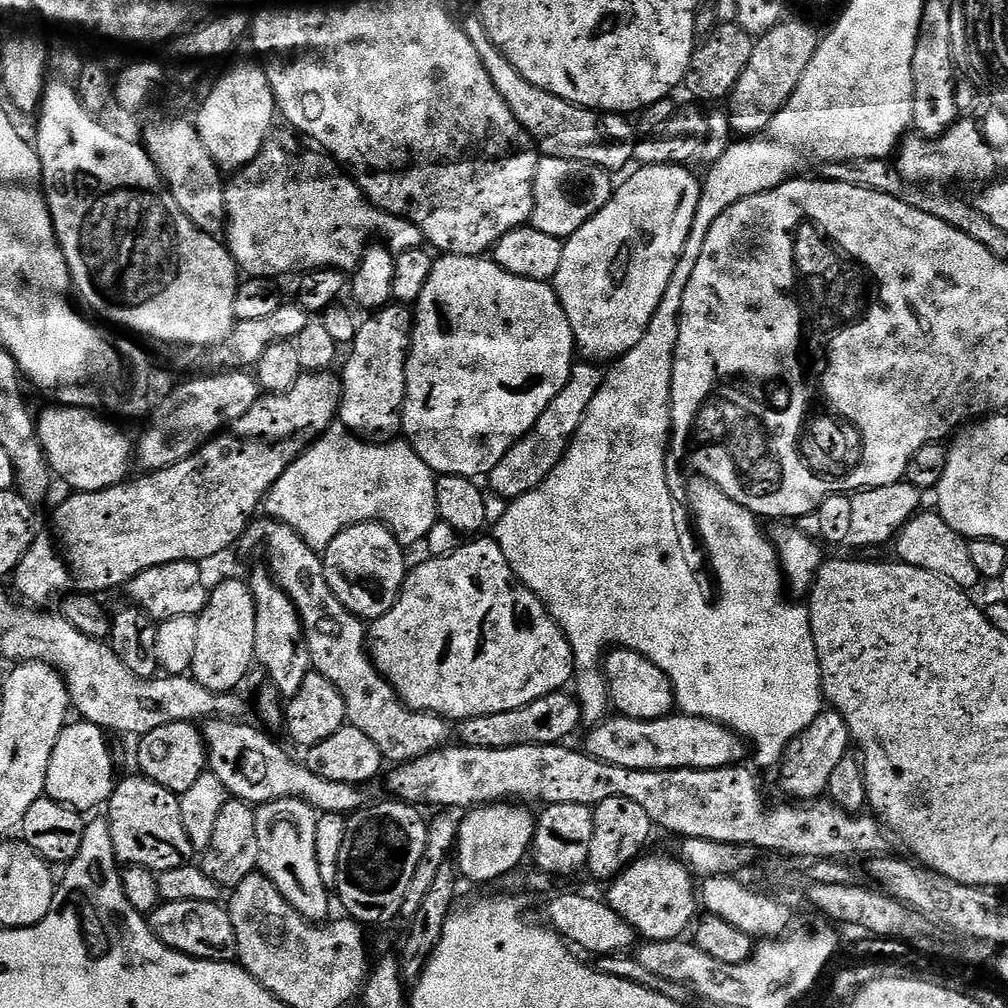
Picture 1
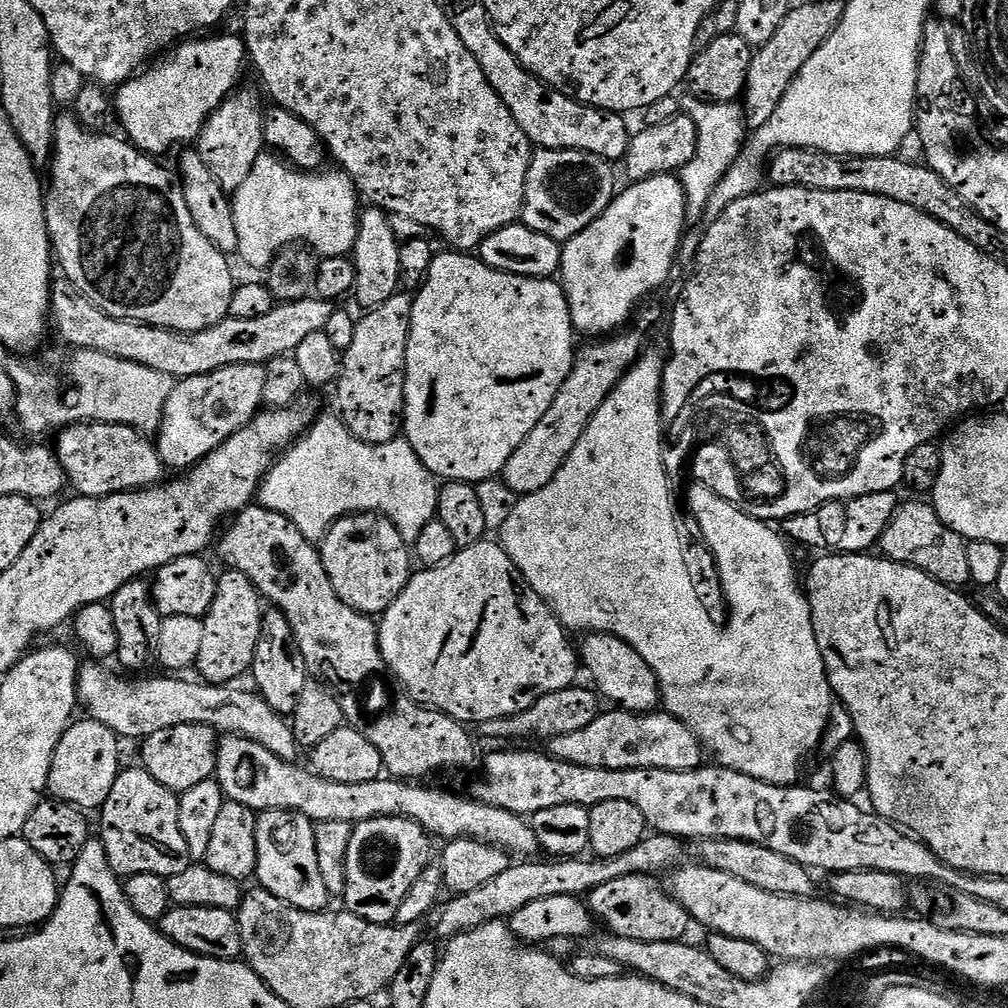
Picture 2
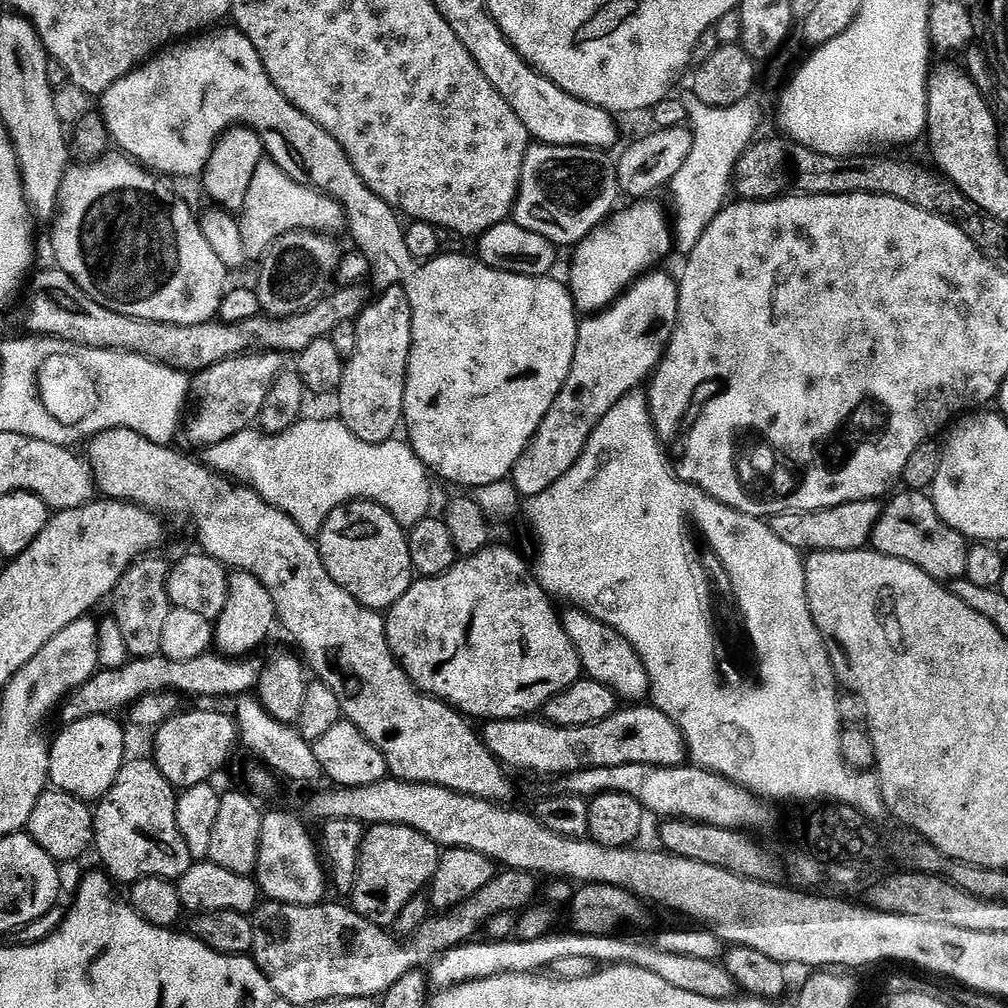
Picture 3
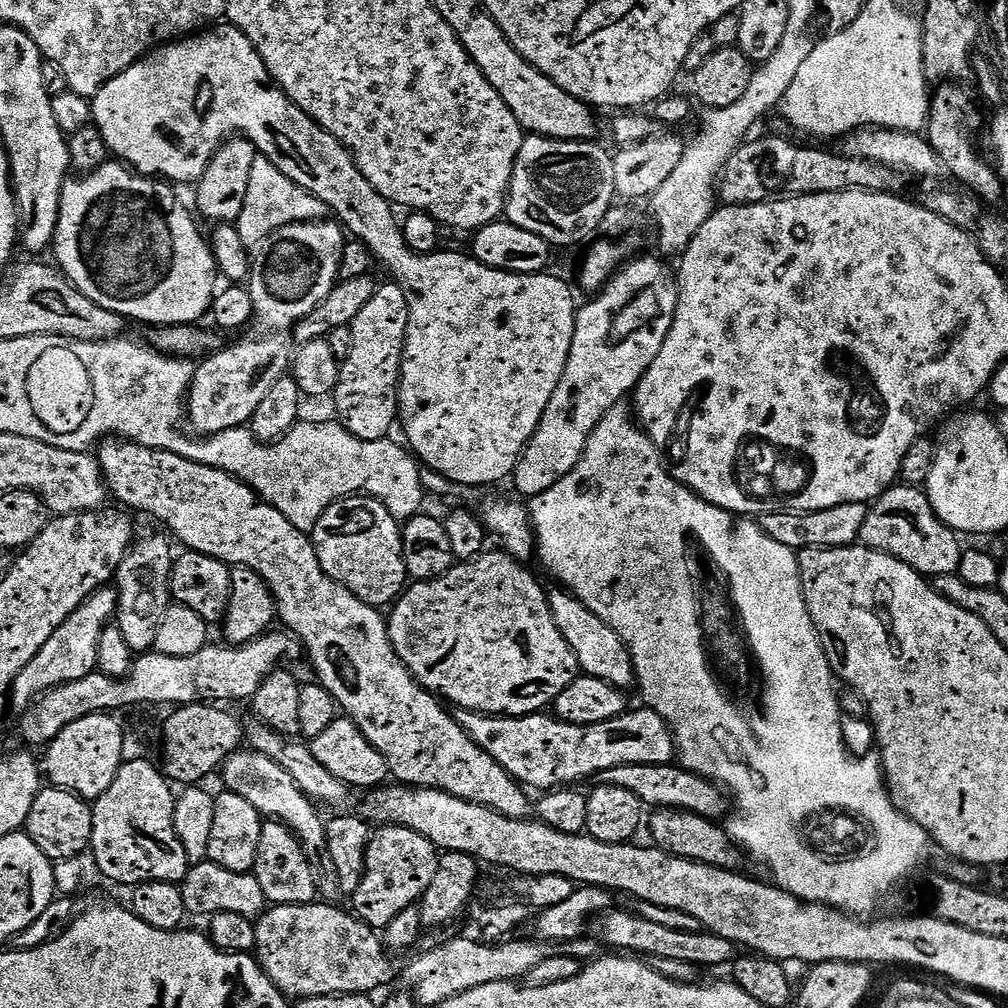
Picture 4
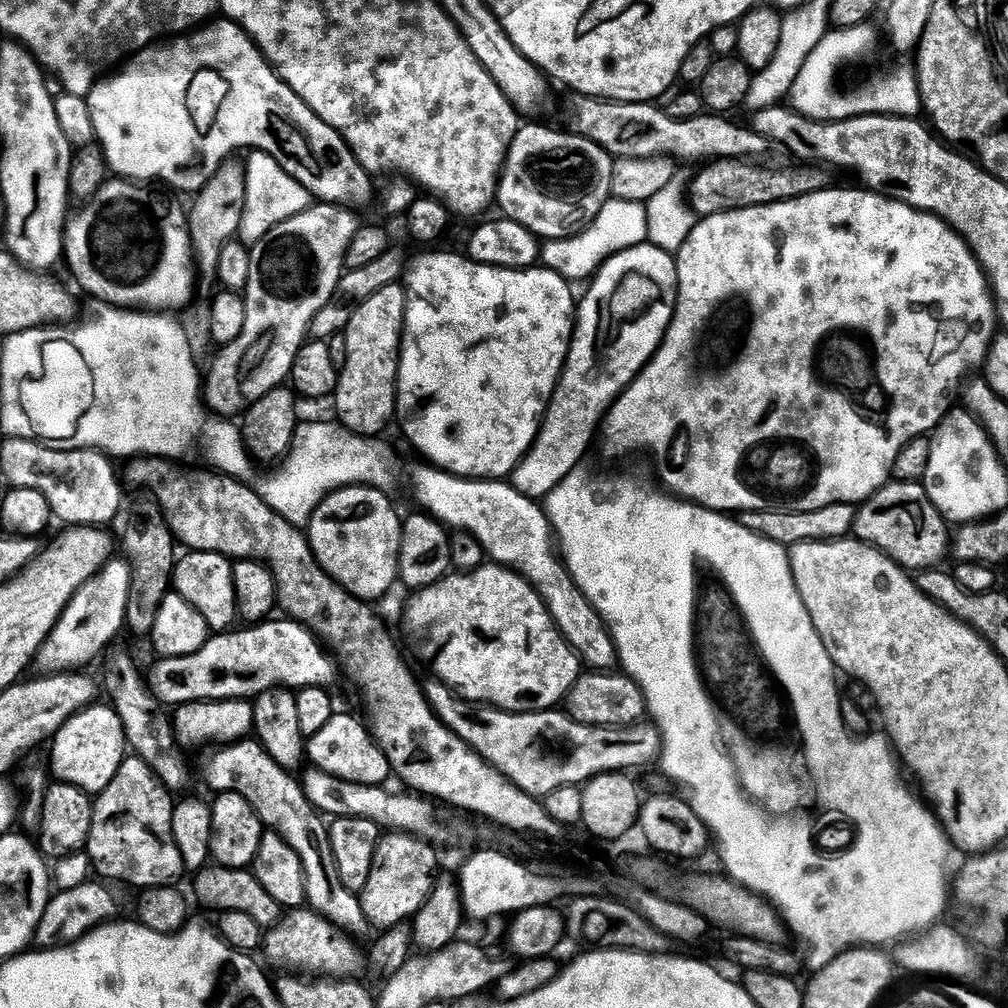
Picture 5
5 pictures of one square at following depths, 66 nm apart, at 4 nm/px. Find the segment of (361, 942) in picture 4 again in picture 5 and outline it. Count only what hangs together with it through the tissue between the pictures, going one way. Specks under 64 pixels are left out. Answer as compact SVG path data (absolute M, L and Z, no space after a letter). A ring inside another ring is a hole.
M307 906L288 910L280 921L267 929L262 940L262 953L276 968L284 968L288 974L307 974L312 978L346 980L356 978L366 968L366 952L355 944L353 937L344 929L332 924ZM304 972L309 972L304 973Z

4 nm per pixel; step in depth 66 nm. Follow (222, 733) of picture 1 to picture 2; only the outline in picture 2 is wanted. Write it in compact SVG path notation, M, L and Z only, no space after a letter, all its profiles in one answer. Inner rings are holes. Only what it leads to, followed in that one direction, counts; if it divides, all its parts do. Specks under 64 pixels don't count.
M225 735L223 739L219 741L216 745L216 774L215 780L220 783L220 789L223 790L225 797L228 800L233 800L238 802L242 806L251 808L253 812L259 814L262 812L269 812L270 810L290 810L291 812L301 812L306 814L306 818L310 818L316 824L321 824L322 822L346 822L350 825L361 824L364 820L369 820L370 818L378 818L379 816L401 816L407 820L413 820L416 824L421 824L424 827L424 831L428 833L429 837L436 838L436 836L441 836L441 841L447 842L450 840L463 840L465 838L469 840L484 840L488 844L492 844L495 848L502 848L505 852L509 854L515 854L517 852L517 857L520 858L532 858L541 851L540 843L538 838L534 834L531 823L525 817L514 814L510 810L502 810L501 808L495 808L489 804L483 804L481 800L475 798L469 798L467 800L464 796L455 796L452 792L443 792L440 788L423 788L423 783L420 782L409 782L399 778L381 778L375 780L374 782L358 782L357 784L347 784L346 782L330 782L326 778L316 775L315 772L309 770L307 767L299 768L299 763L293 762L291 760L283 760L278 758L274 754L270 754L270 750L266 750L266 746L262 746L258 742L254 742L250 738L242 738L241 736L230 736Z

